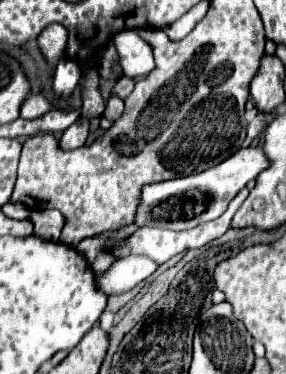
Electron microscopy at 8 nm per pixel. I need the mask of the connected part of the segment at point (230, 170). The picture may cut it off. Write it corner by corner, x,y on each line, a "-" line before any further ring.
261,145
247,147
247,149
241,147
229,159
225,159
223,163
219,163
207,171
201,171
201,173
189,175
189,177
181,177
181,179
171,179
165,183
147,185
141,191
141,205
137,209
135,225
183,231
183,229
193,229
211,219
217,219
227,209
231,199
251,179
255,179
261,171
265,171
265,167
269,167
269,159

